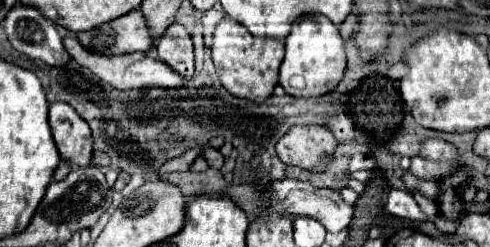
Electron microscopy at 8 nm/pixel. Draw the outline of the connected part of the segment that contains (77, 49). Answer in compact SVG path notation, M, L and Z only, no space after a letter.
M67 33L63 37L63 45L67 49L67 53L77 59L77 63L85 69L89 69L91 73L95 73L99 79L103 79L105 83L109 83L111 87L117 87L121 91L127 89L141 89L141 87L181 87L185 81L181 79L181 75L177 75L175 71L171 71L169 67L165 67L165 63L151 59L145 53L129 53L129 55L97 55L97 53L89 53L75 35Z

